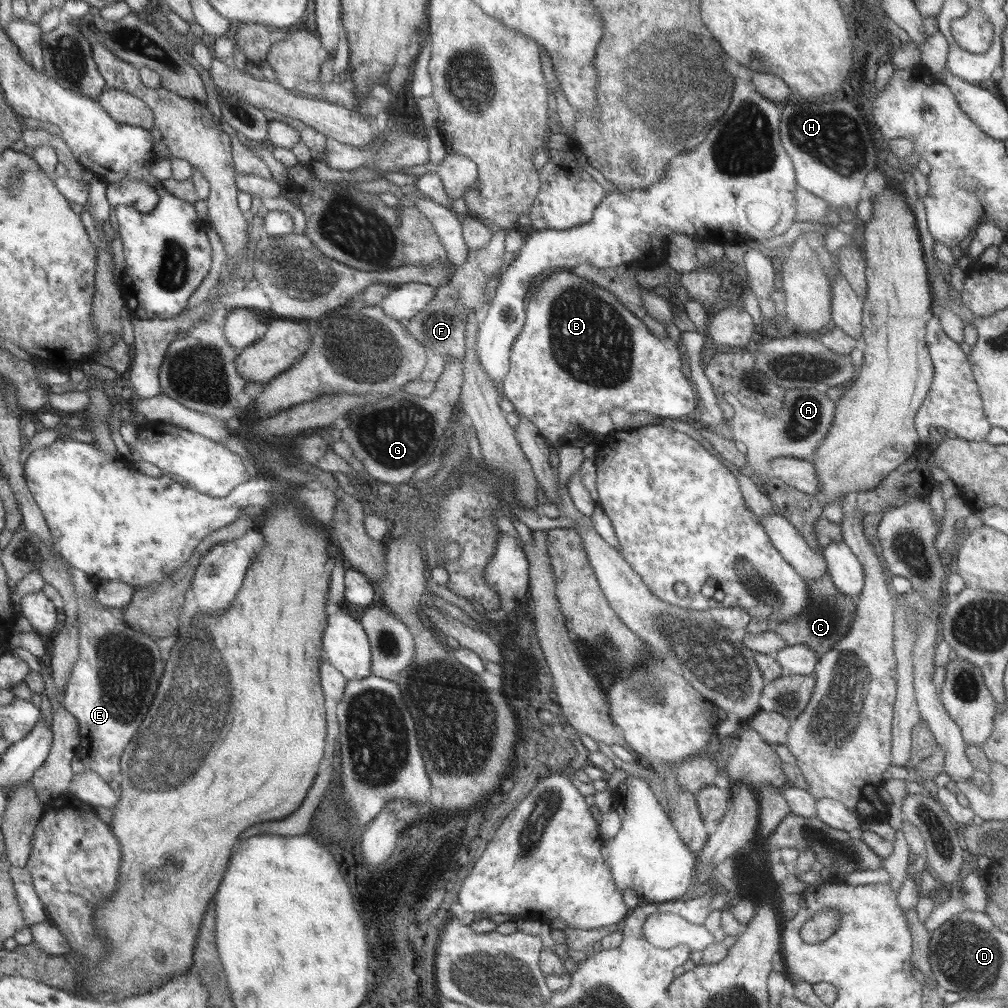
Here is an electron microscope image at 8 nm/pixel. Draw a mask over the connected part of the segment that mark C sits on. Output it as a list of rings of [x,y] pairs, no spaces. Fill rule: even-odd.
[[[828,571],[817,580],[805,578],[805,581],[811,600],[809,607],[794,618],[779,622],[772,631],[780,633],[780,636],[783,636],[790,646],[801,644],[814,649],[817,657],[820,658],[825,652],[830,651],[844,635],[847,635],[852,617],[857,611],[856,601],[853,599],[854,596],[848,596],[838,591],[836,585],[831,581]]]

